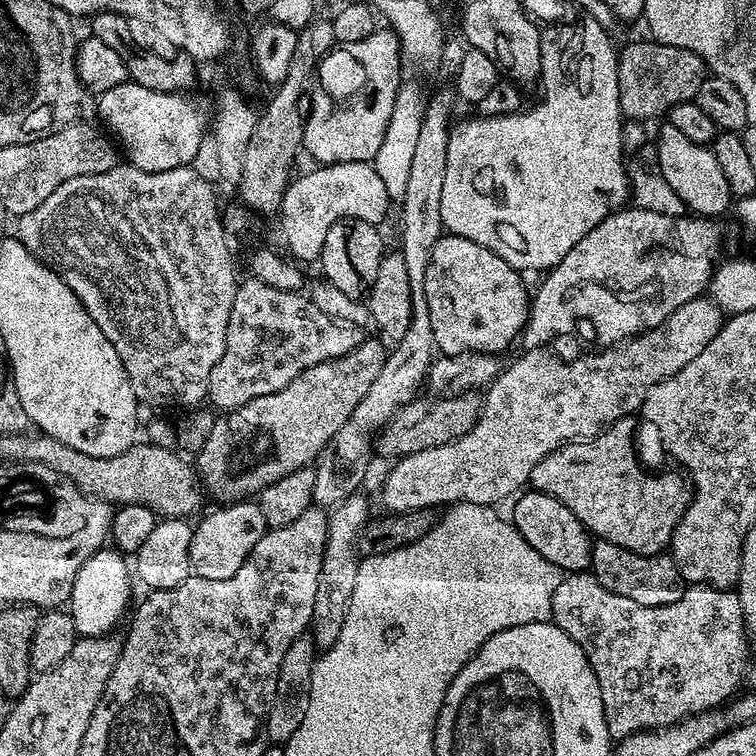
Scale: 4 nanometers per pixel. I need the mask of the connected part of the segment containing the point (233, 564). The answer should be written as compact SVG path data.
M251 499L238 500L234 504L226 504L215 509L199 525L192 530L190 542L190 562L195 575L207 580L225 580L238 574L238 566L246 562L250 550L258 546L269 526L266 518L262 518L259 503Z

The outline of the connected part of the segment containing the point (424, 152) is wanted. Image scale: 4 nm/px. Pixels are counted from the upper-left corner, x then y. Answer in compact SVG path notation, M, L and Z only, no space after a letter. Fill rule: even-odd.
M428 120L428 124L422 122L422 130L418 130L418 143L410 165L410 178L406 181L406 194L398 206L402 212L400 224L403 228L398 250L402 258L406 258L406 274L410 278L412 321L410 326L406 326L406 334L402 334L402 338L395 341L393 348L396 349L388 352L378 378L374 378L370 390L366 390L366 398L362 398L362 402L354 406L354 414L342 426L342 430L338 430L334 441L334 454L340 458L361 456L366 460L373 449L374 437L400 407L416 399L425 383L428 369L432 367L436 343L434 326L430 326L430 306L426 306L424 283L426 266L430 266L430 254L446 232L442 222L442 185L446 182L447 149L448 135L444 132L444 120Z

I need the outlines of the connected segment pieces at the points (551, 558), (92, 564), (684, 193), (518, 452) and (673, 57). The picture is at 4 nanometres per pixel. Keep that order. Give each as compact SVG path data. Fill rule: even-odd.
M524 490L515 497L516 505L512 508L510 522L546 558L546 562L554 562L564 574L584 574L592 566L592 545L590 533L577 516L573 514L556 496L548 496L545 492Z
M105 546L78 570L78 578L74 578L70 611L76 619L76 630L81 637L109 635L113 631L112 627L123 618L124 611L125 616L129 611L128 599L132 596L134 576L129 561L127 564L123 559L127 560L119 551Z
M661 123L660 133L654 137L662 178L670 182L670 190L684 200L685 209L700 218L717 218L733 203L732 191L726 186L726 177L714 158L711 147L695 144L670 123Z
M697 298L686 302L682 306L678 306L678 310L674 310L674 314L670 314L670 318L666 318L666 322L658 328L645 330L638 336L631 337L627 340L621 340L619 344L605 347L597 356L580 356L577 360L572 360L567 364L564 360L559 360L554 353L548 352L547 347L534 348L525 351L525 356L520 356L512 365L505 367L500 375L487 385L486 391L482 396L480 406L480 416L476 420L476 425L466 434L462 434L462 438L458 438L454 442L450 442L446 446L434 446L430 450L418 450L409 456L399 457L395 461L396 464L388 472L388 477L384 480L384 493L381 494L380 500L385 504L389 513L409 512L412 508L432 508L436 504L444 504L443 506L451 506L457 502L465 504L482 504L485 506L499 505L499 500L504 500L508 495L519 493L531 481L534 466L538 466L538 462L542 462L542 458L549 456L555 448L561 444L569 442L579 442L594 436L599 436L605 428L609 428L614 422L618 422L623 416L632 416L639 413L644 406L646 394L654 386L658 386L658 382L668 380L674 374L678 374L678 370L682 370L682 366L686 366L690 362L694 362L694 358L698 358L698 354L702 354L702 350L714 338L714 334L718 334L721 324L726 319L725 313L721 312L720 307L712 301L711 298Z
M655 39L636 40L618 52L616 65L618 66L618 98L620 99L621 117L632 120L652 120L655 116L663 117L671 108L679 103L693 101L698 86L706 78L706 65L700 56L690 50L682 50L678 46L662 44Z

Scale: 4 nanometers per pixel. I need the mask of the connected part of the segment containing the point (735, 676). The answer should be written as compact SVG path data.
M561 579L558 590L554 590L551 623L557 624L567 636L574 638L574 642L578 642L578 646L586 654L586 658L594 670L594 678L598 678L598 690L602 690L604 717L608 720L608 735L613 741L619 742L628 736L634 735L636 732L666 729L673 724L680 723L688 716L697 716L700 712L719 709L723 705L720 703L724 699L727 701L741 691L741 689L739 690L740 683L743 682L744 675L748 672L748 639L750 639L750 633L744 627L742 606L740 605L739 595L735 591L714 588L710 584L693 584L685 587L682 598L678 598L678 602L667 604L666 606L658 606L657 608L647 608L641 604L629 604L627 602L599 604L596 600L584 600L584 584L580 580L583 579Z

